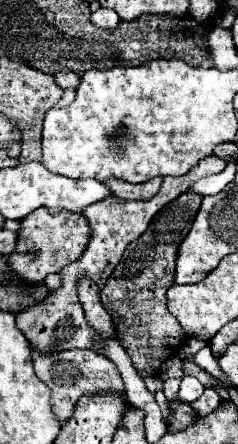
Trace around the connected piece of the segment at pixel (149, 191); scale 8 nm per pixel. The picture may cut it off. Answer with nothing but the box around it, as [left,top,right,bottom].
[105,177,163,199]

